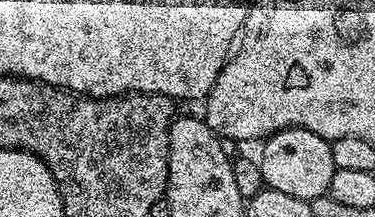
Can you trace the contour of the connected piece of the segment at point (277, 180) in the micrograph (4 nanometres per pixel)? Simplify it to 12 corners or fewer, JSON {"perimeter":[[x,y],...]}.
{"perimeter":[[303,127],[261,147],[269,190],[307,201],[329,192],[329,139]]}

